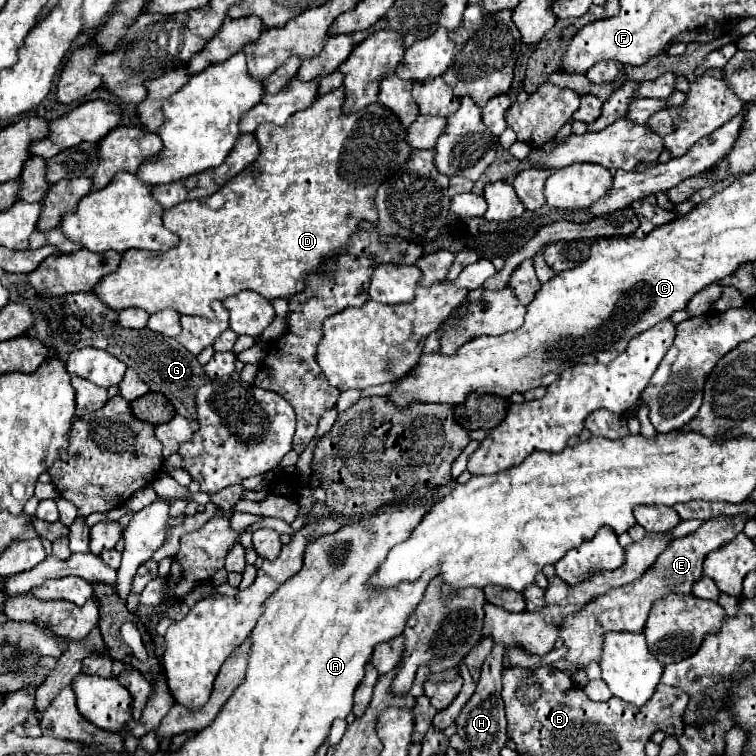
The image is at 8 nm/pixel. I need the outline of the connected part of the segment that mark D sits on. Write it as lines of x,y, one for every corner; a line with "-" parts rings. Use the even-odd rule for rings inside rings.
344,88
332,90
324,96
318,96
310,108
296,112
290,116
290,120
286,122
286,126
276,126
276,124
260,124
254,132
258,144
260,144
260,156
240,174
236,174
230,182
226,182
216,194
200,198
200,200
184,200
178,206
172,206
168,210
164,210
164,220
166,220
166,228
174,234
180,236
180,244
168,252
146,252
146,250
128,250
122,256
122,262
118,266
116,272
108,274
106,278
102,278
100,286
94,288
94,294
98,294
98,298
102,302
106,302
110,308
114,310
124,310
130,306
136,308
144,308
148,314
160,312
164,308
172,308
178,314
190,314
190,316
204,316
204,318
212,318
212,308
210,304
214,300
226,300
228,296
234,296
242,290
254,290
258,294
262,294
266,300
274,300
274,298
290,298
298,292
304,290
304,282
306,282
306,274
310,272
318,272
322,262
326,258
330,258
336,248
340,250
342,246
348,244
348,240
360,230
360,222
368,220
372,224
378,222
378,212
374,206
374,194
378,190
378,182
382,178
386,178
386,174
390,174
392,170
400,170
410,154
412,154
412,146
406,142
406,126
400,122
400,118
390,112
388,108
380,106
380,104
370,104
366,108
362,108
360,112
352,112
352,114
344,114
340,108
344,106

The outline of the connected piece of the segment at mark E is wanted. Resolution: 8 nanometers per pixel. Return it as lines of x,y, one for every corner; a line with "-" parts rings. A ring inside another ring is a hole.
720,516
710,518
706,524
702,524
696,532
676,538
638,578
636,582
630,582
626,586
620,586
618,590
610,590
602,594
602,598
596,598
590,602
590,606
584,606
578,614
570,614
566,622
560,626
560,638
562,644
568,648
564,660
572,662
578,670
584,670
590,662
600,662
602,656
602,642
604,634
608,632
644,632
644,624
648,620
648,614
656,600
668,594
690,594
692,586
702,578
702,562
708,552
722,548
726,542
730,542
736,534
742,532
746,522
746,516

